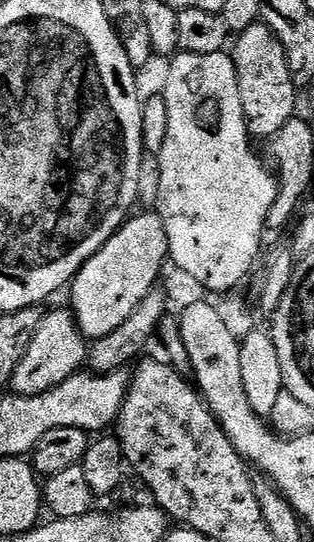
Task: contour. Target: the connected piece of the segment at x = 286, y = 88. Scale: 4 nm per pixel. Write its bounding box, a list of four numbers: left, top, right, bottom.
[229,22,297,138]

